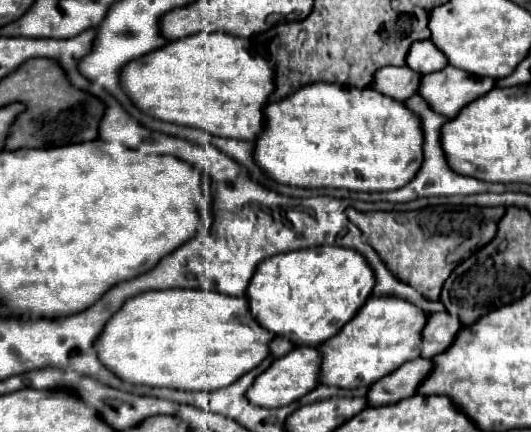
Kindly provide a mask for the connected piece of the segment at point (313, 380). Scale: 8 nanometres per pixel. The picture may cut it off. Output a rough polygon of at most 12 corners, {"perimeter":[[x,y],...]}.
{"perimeter":[[296,347],[250,387],[248,399],[282,407],[320,383],[320,351]]}

